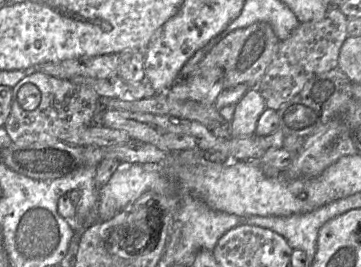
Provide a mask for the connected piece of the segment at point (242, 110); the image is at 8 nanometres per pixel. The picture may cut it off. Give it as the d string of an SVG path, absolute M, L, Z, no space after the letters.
M250 88L236 104L230 123L231 136L244 138L255 134L257 122L266 109L263 96L258 88Z

